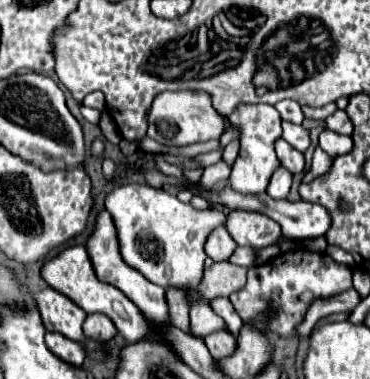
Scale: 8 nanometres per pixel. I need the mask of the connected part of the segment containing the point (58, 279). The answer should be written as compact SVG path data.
M71 246L67 250L63 250L59 256L55 256L53 260L45 262L45 266L41 270L41 276L47 280L47 284L51 288L55 288L57 292L63 292L67 298L71 298L87 314L97 314L99 312L99 314L109 316L127 342L137 342L147 334L149 326L147 326L147 320L141 316L139 308L119 288L97 280L91 258L89 258L85 246Z

